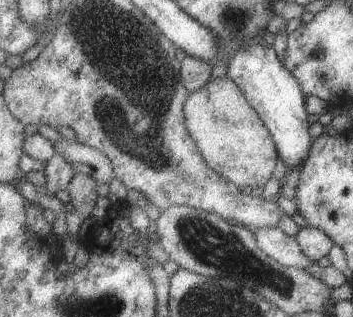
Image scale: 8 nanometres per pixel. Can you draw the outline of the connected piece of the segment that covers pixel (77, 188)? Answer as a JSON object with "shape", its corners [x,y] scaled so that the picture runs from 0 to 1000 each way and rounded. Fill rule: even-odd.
{"shape":[[[215,546],[190,596],[201,621],[198,637],[232,688],[266,672],[266,653],[278,640],[278,580],[266,558]]]}

